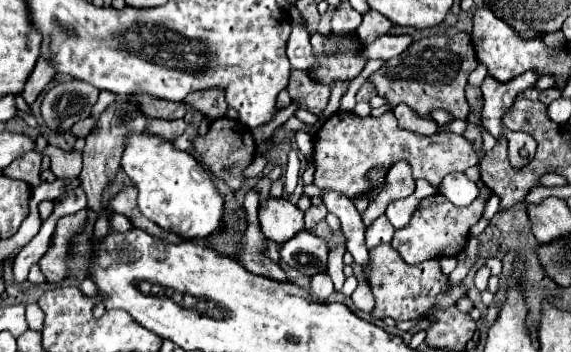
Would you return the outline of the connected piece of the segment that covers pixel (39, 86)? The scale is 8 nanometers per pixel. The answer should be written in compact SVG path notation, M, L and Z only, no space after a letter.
M39 59L35 69L31 71L31 75L27 77L23 91L21 91L21 97L25 99L27 105L31 105L37 99L37 95L45 89L45 85L53 79L53 75L55 75L55 69L49 65L49 61Z

